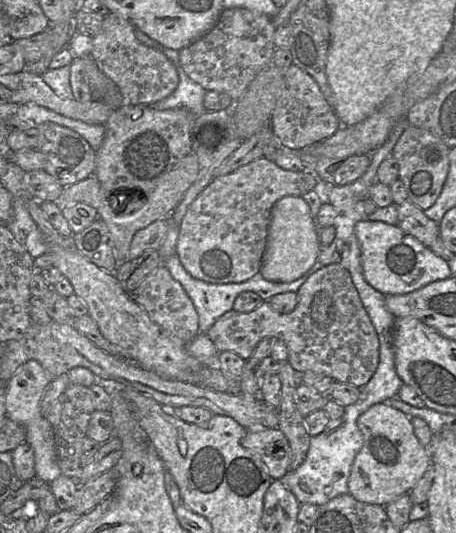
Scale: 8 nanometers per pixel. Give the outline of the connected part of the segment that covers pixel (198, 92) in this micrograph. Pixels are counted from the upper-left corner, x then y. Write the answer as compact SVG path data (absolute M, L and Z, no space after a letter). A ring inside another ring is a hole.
M162 45L162 53L175 65L179 76L179 84L171 95L147 106L151 106L156 110L184 108L191 112L194 117L205 113L203 102L206 90L192 81L181 68L179 52Z

